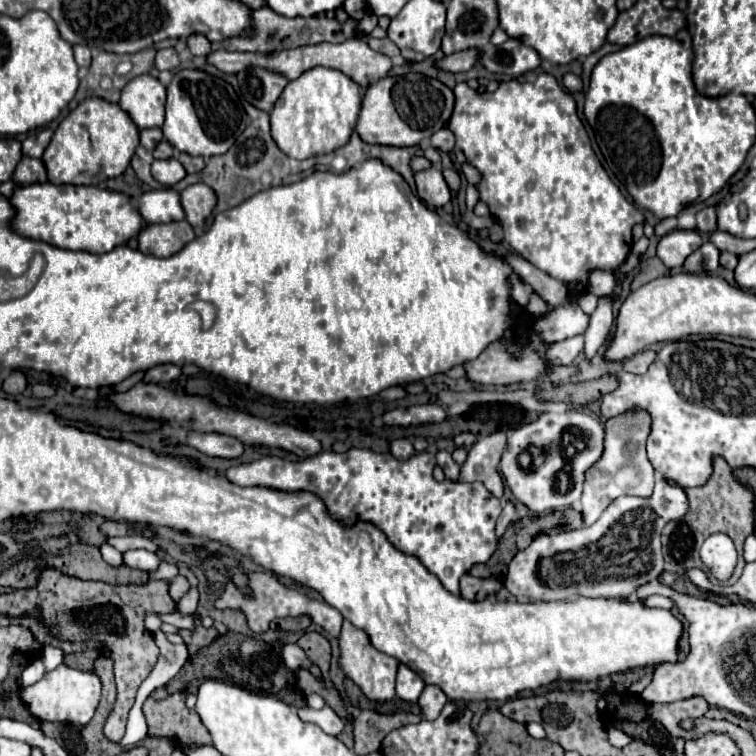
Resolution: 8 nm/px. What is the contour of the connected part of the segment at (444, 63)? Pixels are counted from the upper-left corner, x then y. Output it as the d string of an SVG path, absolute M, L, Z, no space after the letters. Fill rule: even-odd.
M467 49L453 55L445 55L435 63L435 67L449 73L461 73L461 71L469 71L477 63L477 57L479 57L479 49Z

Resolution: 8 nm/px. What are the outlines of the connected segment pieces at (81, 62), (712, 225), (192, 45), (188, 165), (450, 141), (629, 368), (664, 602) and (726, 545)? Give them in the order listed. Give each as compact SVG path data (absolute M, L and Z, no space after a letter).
M75 45L75 61L79 67L89 67L91 65L91 49L85 45Z
M705 207L697 213L697 229L703 235L709 235L717 229L717 215L715 215L715 207Z
M191 35L187 37L187 47L193 55L209 55L211 53L211 43L205 35Z
M177 153L177 159L185 167L187 173L199 173L205 167L205 161L201 157L191 157L187 153Z
M443 127L443 129L439 129L433 137L431 137L431 145L435 147L435 149L439 149L439 151L451 151L453 147L455 147L455 135L447 129L447 127Z
M643 351L643 353L637 353L631 361L625 361L623 369L627 373L645 373L647 367L653 363L653 359L655 359L653 351Z
M649 595L643 599L643 605L645 607L659 607L659 609L671 609L673 607L673 601L667 599L667 597L661 597L661 595Z
M717 533L708 537L699 554L701 561L709 567L709 571L719 581L725 581L731 577L737 563L737 551L733 541L726 534Z

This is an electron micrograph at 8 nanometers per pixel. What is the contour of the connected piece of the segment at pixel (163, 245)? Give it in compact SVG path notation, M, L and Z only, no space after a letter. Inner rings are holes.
M187 221L147 225L139 235L139 251L153 257L171 257L193 239L193 227Z

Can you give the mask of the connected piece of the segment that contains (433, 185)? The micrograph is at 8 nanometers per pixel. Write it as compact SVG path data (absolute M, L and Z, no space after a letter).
M429 167L425 171L415 173L415 185L419 199L429 207L443 207L451 201L451 191L439 169Z

